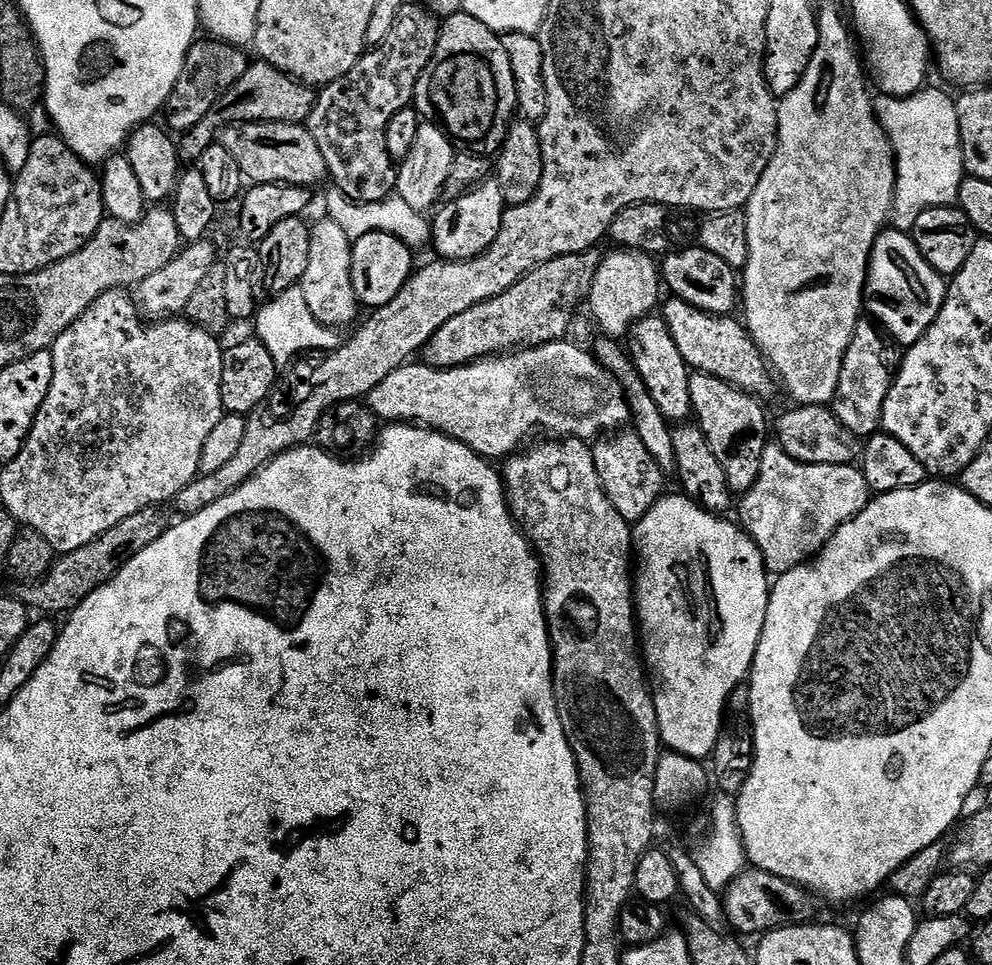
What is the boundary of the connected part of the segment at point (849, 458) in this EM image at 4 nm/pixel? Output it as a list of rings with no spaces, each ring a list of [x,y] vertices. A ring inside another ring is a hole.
[[[801,404],[792,406],[789,412],[784,412],[780,416],[780,421],[775,421],[774,436],[778,445],[792,459],[806,464],[847,464],[855,465],[862,456],[861,437],[855,436],[846,428],[835,416],[831,407],[823,404]]]

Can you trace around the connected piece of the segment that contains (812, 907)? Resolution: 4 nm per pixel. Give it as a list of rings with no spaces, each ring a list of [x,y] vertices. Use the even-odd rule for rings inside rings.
[[[749,867],[735,877],[722,892],[725,918],[738,931],[752,936],[755,932],[767,934],[775,928],[786,928],[815,921],[818,900],[801,884],[778,878],[778,874],[764,872],[761,868]]]

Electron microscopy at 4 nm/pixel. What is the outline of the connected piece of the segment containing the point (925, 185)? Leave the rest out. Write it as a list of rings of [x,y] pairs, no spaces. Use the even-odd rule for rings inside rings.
[[[928,86],[910,96],[880,94],[875,97],[873,104],[879,124],[887,134],[896,156],[895,198],[890,218],[897,231],[910,232],[914,222],[926,209],[953,207],[959,201],[961,182],[966,179],[966,173],[955,99],[942,90]]]

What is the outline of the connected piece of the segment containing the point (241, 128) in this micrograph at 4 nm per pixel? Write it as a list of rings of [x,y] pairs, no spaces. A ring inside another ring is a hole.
[[[234,124],[224,129],[218,140],[234,154],[238,166],[253,185],[296,184],[311,189],[312,184],[329,179],[326,159],[304,124]]]

